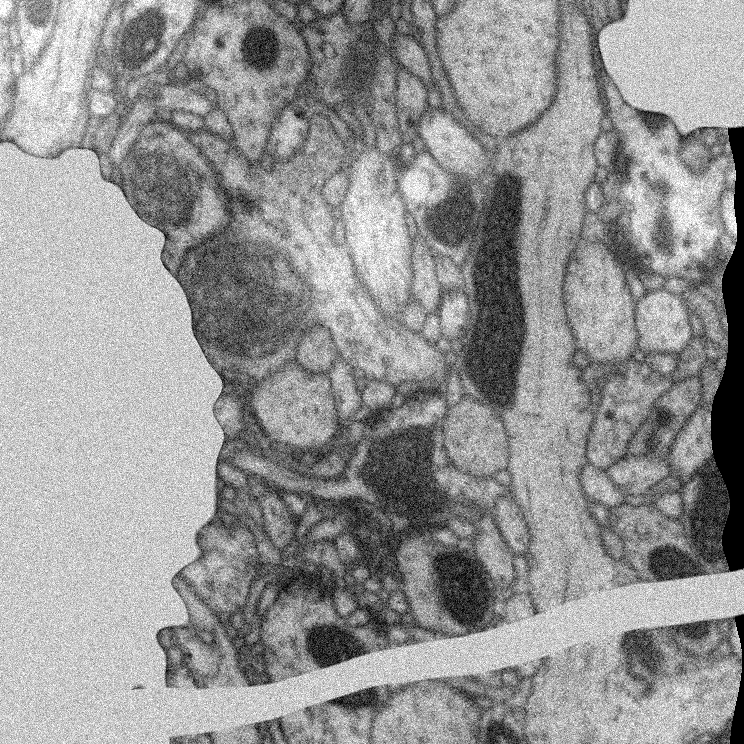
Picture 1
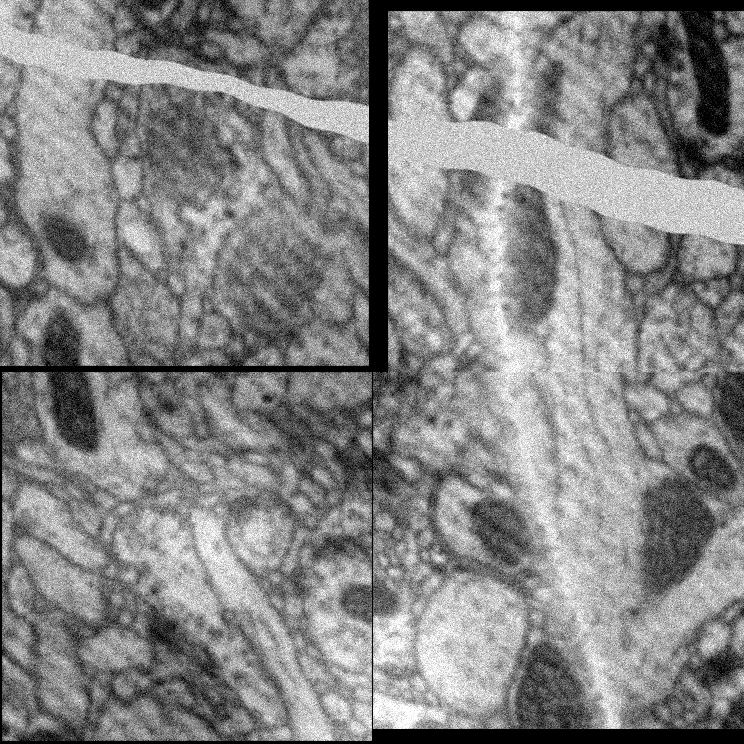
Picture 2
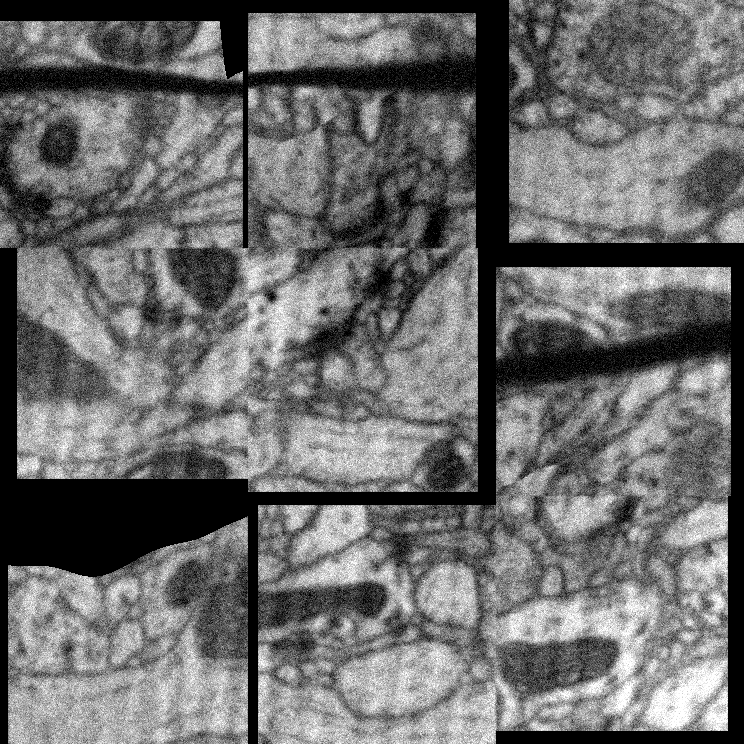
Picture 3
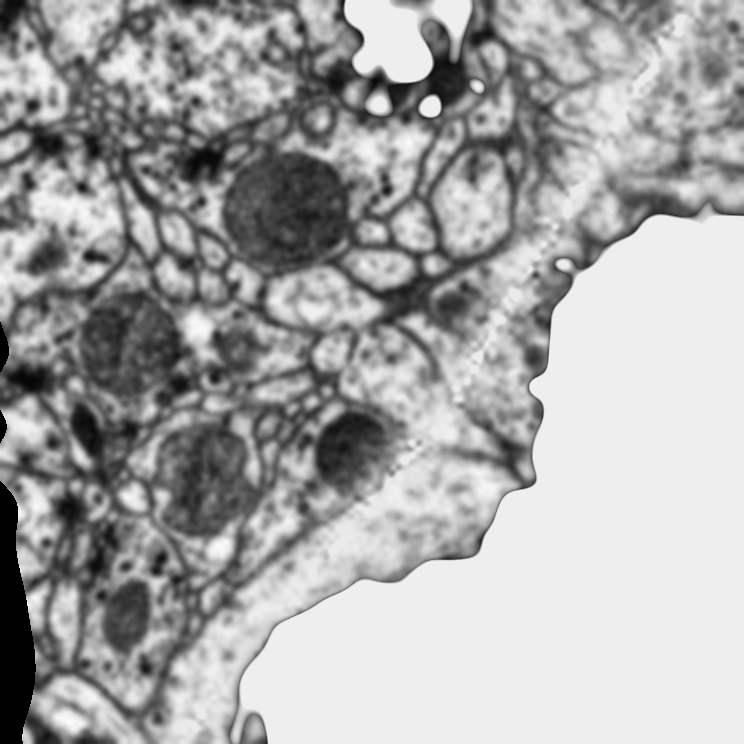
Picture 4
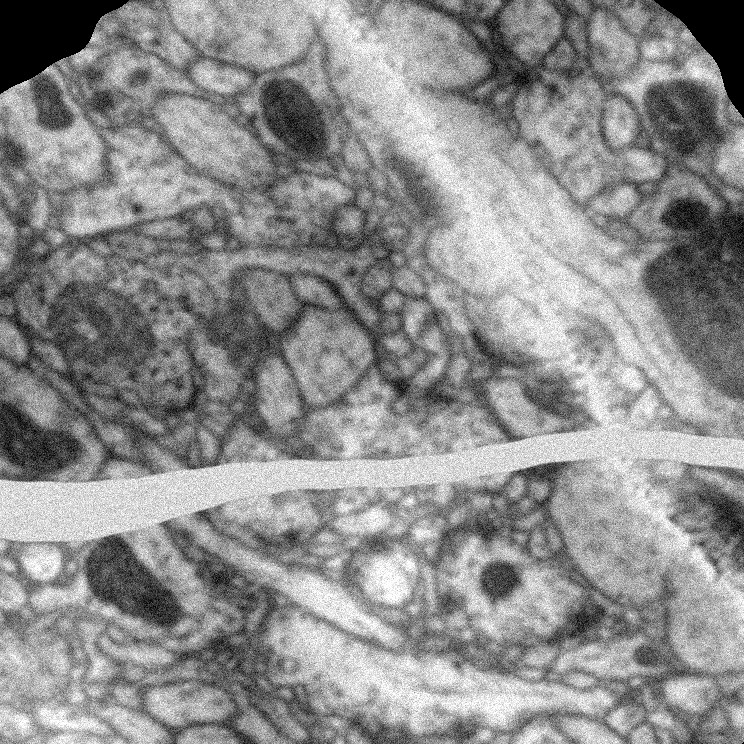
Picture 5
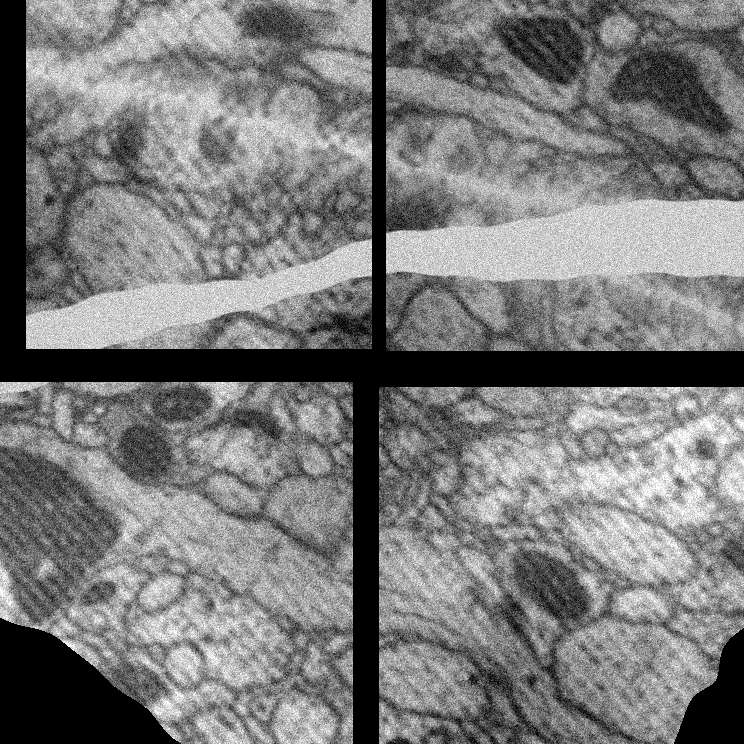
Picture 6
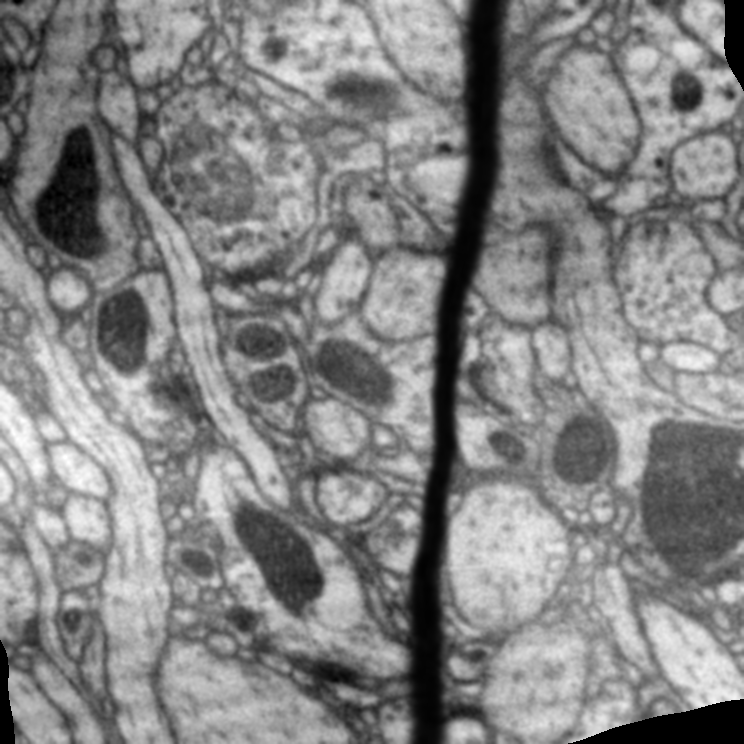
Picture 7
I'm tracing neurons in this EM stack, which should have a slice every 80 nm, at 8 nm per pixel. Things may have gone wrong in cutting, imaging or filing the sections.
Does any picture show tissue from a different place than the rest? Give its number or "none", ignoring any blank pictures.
4

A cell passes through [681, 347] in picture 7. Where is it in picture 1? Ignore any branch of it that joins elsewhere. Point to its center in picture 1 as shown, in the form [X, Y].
[598, 489]

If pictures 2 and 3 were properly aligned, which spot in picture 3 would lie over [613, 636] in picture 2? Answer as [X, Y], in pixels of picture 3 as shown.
[119, 414]

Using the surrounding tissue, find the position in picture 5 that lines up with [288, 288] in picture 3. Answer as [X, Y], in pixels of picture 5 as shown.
[389, 666]

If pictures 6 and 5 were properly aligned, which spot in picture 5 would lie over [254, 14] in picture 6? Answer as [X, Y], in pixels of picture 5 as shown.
[397, 674]

